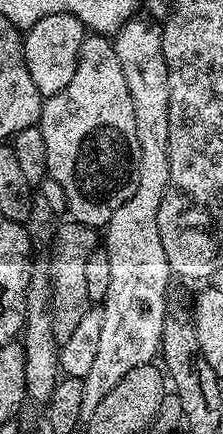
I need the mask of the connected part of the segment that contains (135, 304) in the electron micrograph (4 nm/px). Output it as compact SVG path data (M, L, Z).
M132 18L119 29L113 43L129 94L133 98L133 118L137 122L137 146L139 147L139 177L135 179L135 193L116 210L113 218L105 225L107 245L105 251L109 258L109 294L101 302L101 338L97 345L93 366L89 374L81 379L83 389L79 399L80 413L90 414L97 405L129 370L136 366L152 363L160 355L163 338L163 321L167 308L167 283L173 280L169 262L165 258L165 246L161 246L161 234L157 226L157 210L161 198L169 186L169 74L163 61L163 34L147 20Z

